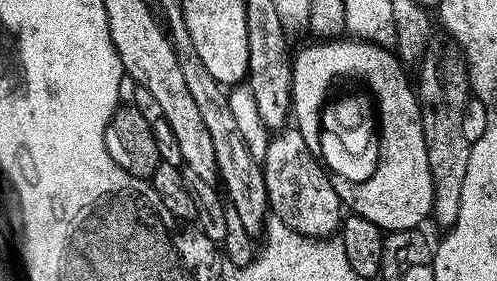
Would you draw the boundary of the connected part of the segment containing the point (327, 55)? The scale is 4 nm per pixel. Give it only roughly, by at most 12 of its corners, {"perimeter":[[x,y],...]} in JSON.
{"perimeter":[[357,38],[301,49],[306,72],[358,72],[386,112],[378,176],[357,215],[419,227],[434,187],[418,94],[391,49]]}

